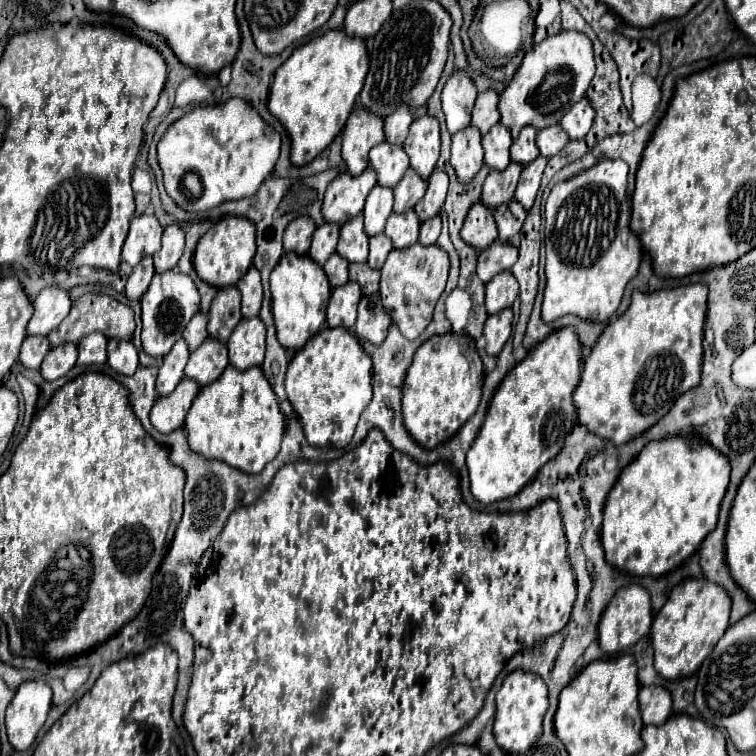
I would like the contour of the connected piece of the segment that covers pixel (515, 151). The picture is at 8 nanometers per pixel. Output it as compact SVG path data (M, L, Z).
M524 127L510 147L510 157L512 157L512 161L528 165L538 155L540 155L540 151L536 147L536 129L534 127Z

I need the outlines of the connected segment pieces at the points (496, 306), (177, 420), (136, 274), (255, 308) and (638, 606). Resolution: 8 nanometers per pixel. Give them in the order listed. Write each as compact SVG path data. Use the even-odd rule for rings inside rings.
M510 271L502 275L494 275L494 279L486 285L486 311L490 315L512 307L514 299L518 297L518 281Z
M184 377L170 395L158 397L150 411L150 423L154 425L154 429L158 429L160 433L170 433L174 429L180 429L184 425L184 417L198 389L200 389L198 383Z
M146 257L142 259L134 271L130 273L128 277L128 283L126 283L126 297L128 299L140 299L146 291L148 291L148 285L152 281L152 275L154 275L154 265L152 265L152 257Z
M250 267L248 273L238 281L236 287L242 293L242 315L258 317L260 305L262 305L262 283L260 283L258 271L254 267Z
M626 585L614 593L612 601L604 609L604 615L598 625L600 649L604 653L618 653L618 651L634 645L646 633L650 633L650 625L652 625L652 607L650 607L648 591L640 585Z

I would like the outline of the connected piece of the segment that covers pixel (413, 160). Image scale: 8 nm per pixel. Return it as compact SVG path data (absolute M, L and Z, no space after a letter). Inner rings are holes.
M426 115L418 117L404 143L406 153L410 153L410 167L422 177L428 179L436 167L440 155L440 127L438 119Z

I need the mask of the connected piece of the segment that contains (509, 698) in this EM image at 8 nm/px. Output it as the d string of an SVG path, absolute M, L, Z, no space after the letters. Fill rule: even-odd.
M512 671L504 683L502 689L496 695L496 717L494 717L494 737L496 743L506 753L524 753L530 749L530 745L542 735L542 719L548 711L548 687L542 681L540 675L528 673L528 671Z

